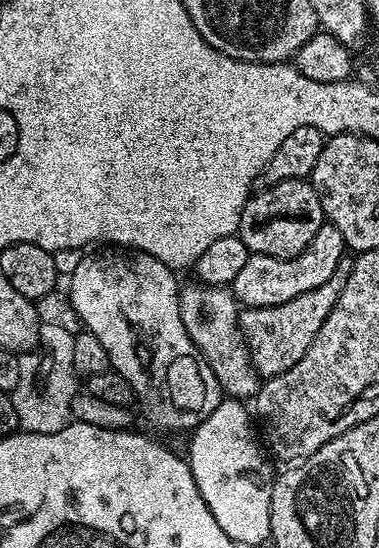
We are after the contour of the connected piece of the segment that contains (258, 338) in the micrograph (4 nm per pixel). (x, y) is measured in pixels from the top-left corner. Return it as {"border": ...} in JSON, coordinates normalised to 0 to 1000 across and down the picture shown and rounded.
{"border":[[[908,469],[897,484],[887,484],[887,498],[876,498],[876,505],[855,513],[855,520],[834,520],[834,527],[813,527],[813,535],[770,542],[770,549],[715,560],[652,560],[631,573],[628,593],[649,619],[660,657],[670,661],[683,686],[749,681],[770,673],[770,666],[781,666],[781,659],[792,659],[802,644],[813,644],[813,630],[823,630],[834,608],[844,608],[844,593],[855,593],[865,571],[876,571],[876,557],[887,557],[897,533],[918,515],[918,498],[929,498],[931,482],[931,471]]]}

